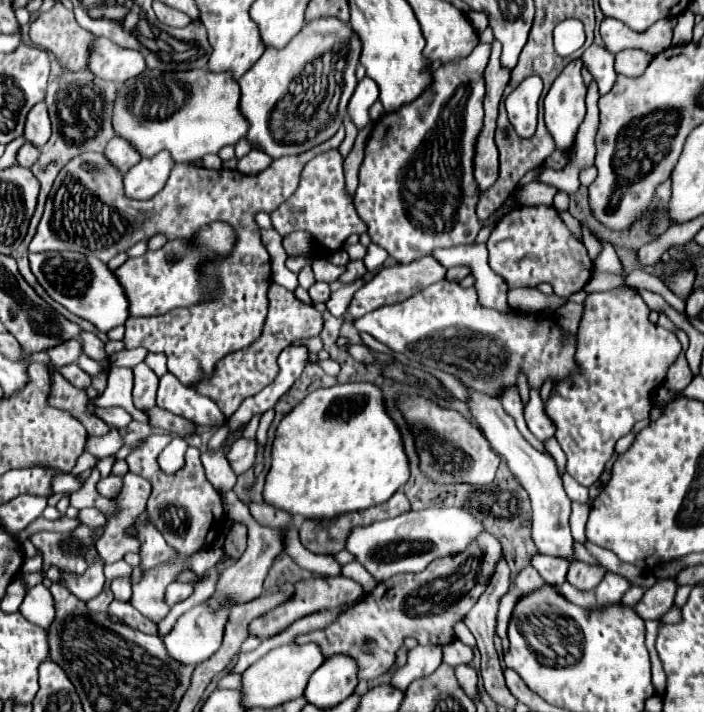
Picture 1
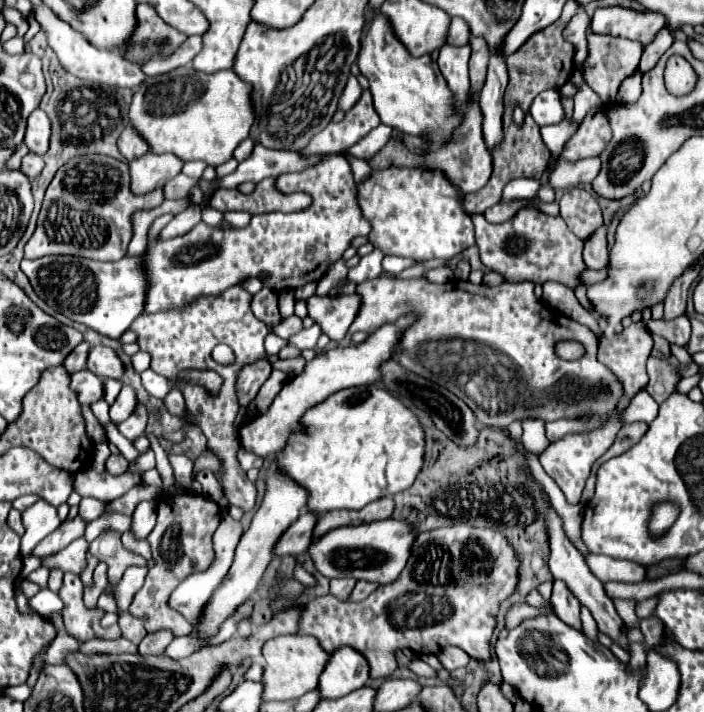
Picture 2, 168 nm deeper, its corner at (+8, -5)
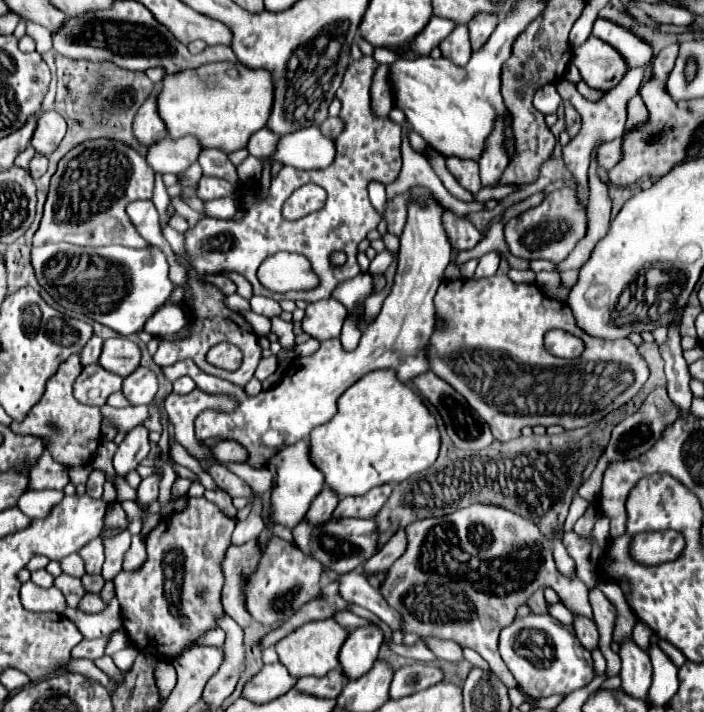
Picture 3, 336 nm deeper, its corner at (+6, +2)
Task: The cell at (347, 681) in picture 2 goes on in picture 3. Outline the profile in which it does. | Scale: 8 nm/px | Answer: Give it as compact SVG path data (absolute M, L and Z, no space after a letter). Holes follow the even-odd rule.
M363 627L349 633L339 651L339 665L347 679L359 679L377 661L379 647L383 645L383 633L375 627Z

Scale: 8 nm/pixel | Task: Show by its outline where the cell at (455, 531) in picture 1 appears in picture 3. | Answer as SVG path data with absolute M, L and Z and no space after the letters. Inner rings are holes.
M331 519L319 527L311 527L305 521L301 521L293 529L295 545L305 551L305 555L313 555L323 567L335 571L335 573L349 573L359 569L365 561L369 561L379 549L379 529L375 519Z

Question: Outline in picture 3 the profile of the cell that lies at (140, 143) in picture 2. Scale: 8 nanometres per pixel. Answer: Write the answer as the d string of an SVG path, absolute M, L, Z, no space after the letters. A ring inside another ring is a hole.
M153 95L137 111L137 115L133 119L133 135L137 137L137 141L141 145L151 145L151 143L157 143L157 141L167 137L167 129L157 115Z

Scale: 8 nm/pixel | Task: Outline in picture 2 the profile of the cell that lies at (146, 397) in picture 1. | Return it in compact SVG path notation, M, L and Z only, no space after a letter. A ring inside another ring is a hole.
M139 404L139 406L135 408L135 414L131 414L131 418L127 418L125 422L121 422L117 428L119 428L119 432L121 432L129 442L135 442L139 436L145 434L147 418L149 418L149 412L145 410L143 404Z

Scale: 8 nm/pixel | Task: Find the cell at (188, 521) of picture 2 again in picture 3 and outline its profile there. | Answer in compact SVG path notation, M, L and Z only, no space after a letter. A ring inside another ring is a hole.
M189 497L183 511L163 517L147 535L147 563L139 571L121 571L113 583L121 603L123 627L135 649L157 659L167 659L181 651L185 645L195 641L203 631L215 627L215 617L221 615L221 587L223 571L221 563L231 545L233 521L205 497Z

